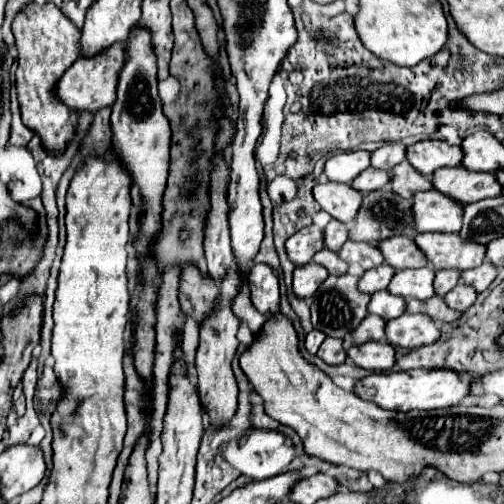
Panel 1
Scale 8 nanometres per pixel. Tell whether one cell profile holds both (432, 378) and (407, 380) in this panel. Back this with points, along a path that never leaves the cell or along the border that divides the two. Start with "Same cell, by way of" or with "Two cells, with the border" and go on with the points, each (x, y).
Same cell, by way of (408, 381)

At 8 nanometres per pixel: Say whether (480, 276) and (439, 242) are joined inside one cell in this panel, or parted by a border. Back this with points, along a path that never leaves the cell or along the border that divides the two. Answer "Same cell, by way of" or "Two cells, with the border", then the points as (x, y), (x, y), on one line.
Two cells, with the border (461, 272), (467, 271), (468, 269), (479, 267), (480, 265), (482, 265), (486, 258)

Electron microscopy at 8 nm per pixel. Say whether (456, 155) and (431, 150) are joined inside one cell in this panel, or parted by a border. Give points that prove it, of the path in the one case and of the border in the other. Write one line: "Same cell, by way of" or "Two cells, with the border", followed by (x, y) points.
Same cell, by way of (436, 154)

